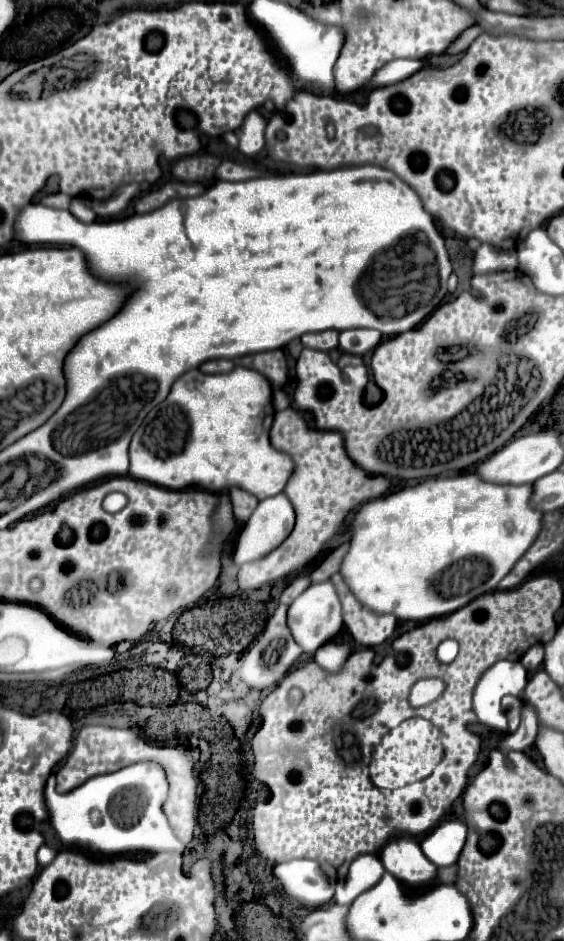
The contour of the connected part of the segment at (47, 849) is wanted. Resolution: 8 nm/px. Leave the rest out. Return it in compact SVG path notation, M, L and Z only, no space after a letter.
M44 844L44 846L38 850L38 864L40 864L40 868L48 866L48 864L56 858L56 854L58 854L58 850L54 850L52 846Z

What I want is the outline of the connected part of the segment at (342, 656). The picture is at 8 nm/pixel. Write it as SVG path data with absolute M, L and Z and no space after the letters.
M330 640L324 646L320 646L314 654L314 662L326 670L328 674L336 674L342 670L344 662L350 658L350 654L354 652L354 644L352 640L346 642L338 642L338 640Z

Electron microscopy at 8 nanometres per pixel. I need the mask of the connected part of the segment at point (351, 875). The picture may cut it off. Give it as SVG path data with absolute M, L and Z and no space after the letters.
M362 854L362 856L358 856L350 864L346 882L336 886L334 902L340 904L340 906L348 906L356 896L360 896L368 888L376 886L376 882L382 878L384 872L386 870L382 866L382 860L376 854Z

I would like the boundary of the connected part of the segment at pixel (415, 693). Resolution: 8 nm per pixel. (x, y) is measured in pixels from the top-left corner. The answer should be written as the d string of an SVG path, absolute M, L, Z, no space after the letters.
M422 678L412 686L408 700L410 700L412 706L424 706L424 704L430 704L432 700L436 700L442 692L444 692L444 682L442 680Z

